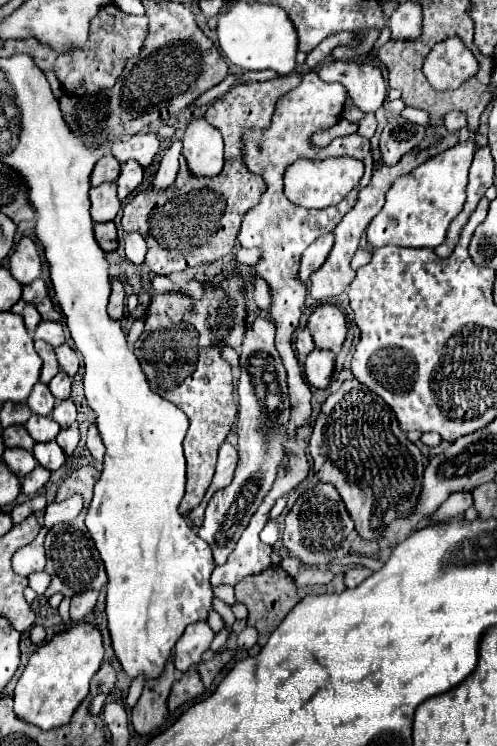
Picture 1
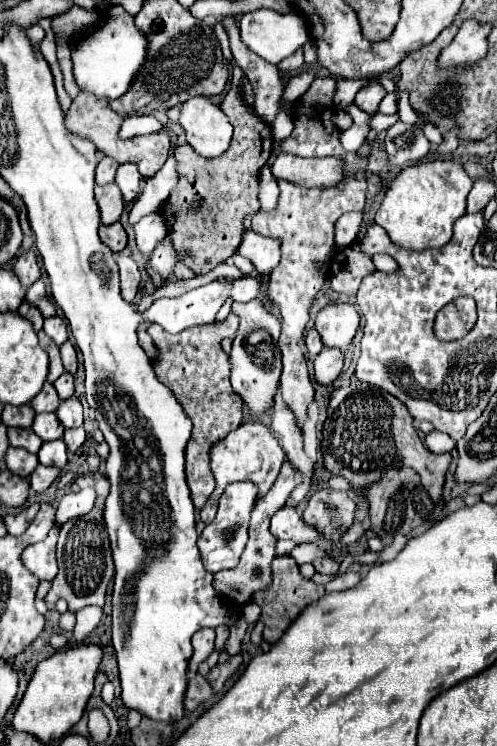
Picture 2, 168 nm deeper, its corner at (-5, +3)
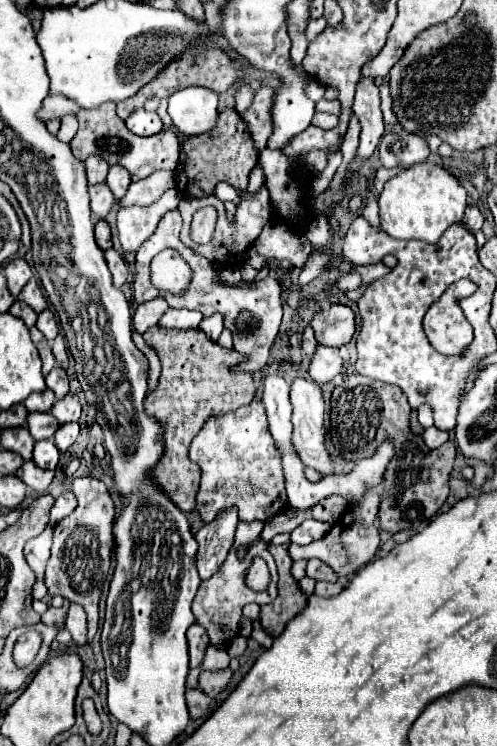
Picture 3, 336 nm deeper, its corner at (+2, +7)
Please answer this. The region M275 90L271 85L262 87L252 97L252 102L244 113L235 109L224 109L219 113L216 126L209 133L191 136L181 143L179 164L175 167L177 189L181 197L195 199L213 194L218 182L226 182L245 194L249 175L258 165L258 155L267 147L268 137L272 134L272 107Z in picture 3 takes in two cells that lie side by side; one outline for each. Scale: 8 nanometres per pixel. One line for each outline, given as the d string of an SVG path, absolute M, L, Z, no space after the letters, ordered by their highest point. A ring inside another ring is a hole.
M271 85L260 88L254 93L252 102L247 110L241 113L241 118L246 122L258 153L267 147L268 137L272 134L273 125L270 109L274 92L275 90Z
M224 109L219 113L216 126L209 133L191 136L181 143L179 164L175 167L175 189L181 197L199 199L213 194L218 182L226 182L245 194L249 175L259 164L258 155L254 139L241 118L241 113L235 109Z

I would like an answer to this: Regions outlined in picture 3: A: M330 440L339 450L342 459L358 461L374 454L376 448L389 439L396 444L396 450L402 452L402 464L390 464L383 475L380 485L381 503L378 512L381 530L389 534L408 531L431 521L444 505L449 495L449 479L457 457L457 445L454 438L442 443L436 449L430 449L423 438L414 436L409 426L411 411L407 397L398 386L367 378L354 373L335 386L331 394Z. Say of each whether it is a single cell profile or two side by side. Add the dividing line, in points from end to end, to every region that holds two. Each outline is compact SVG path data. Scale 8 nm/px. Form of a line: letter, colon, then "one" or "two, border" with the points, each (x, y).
A: one

